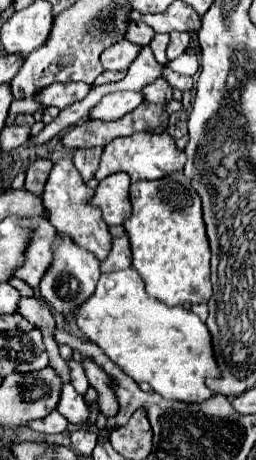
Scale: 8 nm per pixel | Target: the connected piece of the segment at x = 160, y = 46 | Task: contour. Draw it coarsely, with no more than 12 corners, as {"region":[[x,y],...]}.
{"region":[[156,34],[150,42],[156,60],[168,64],[168,34]]}

